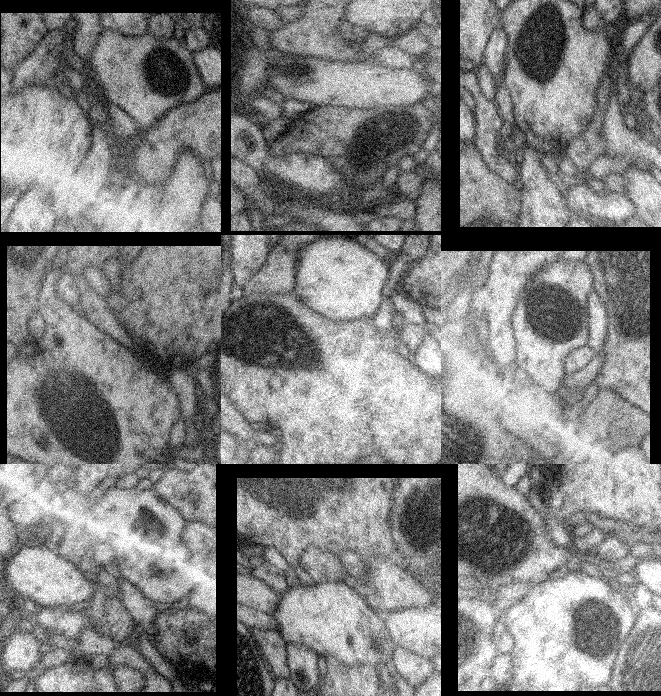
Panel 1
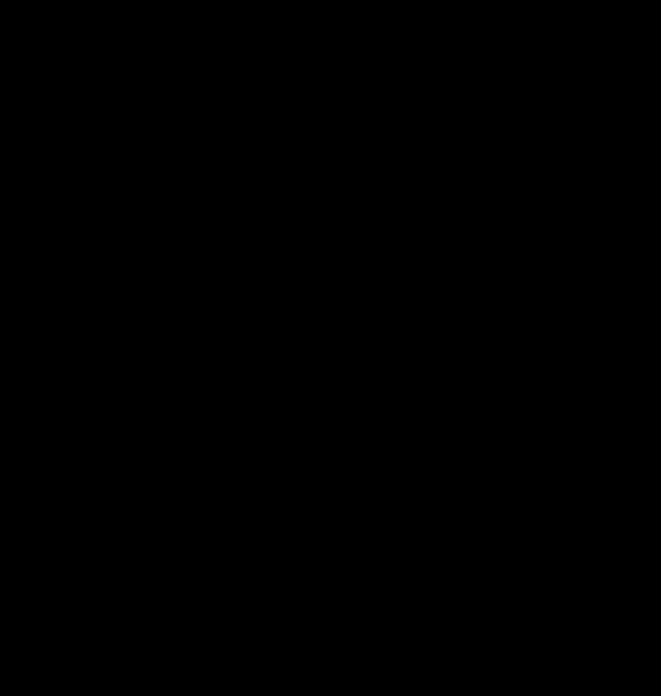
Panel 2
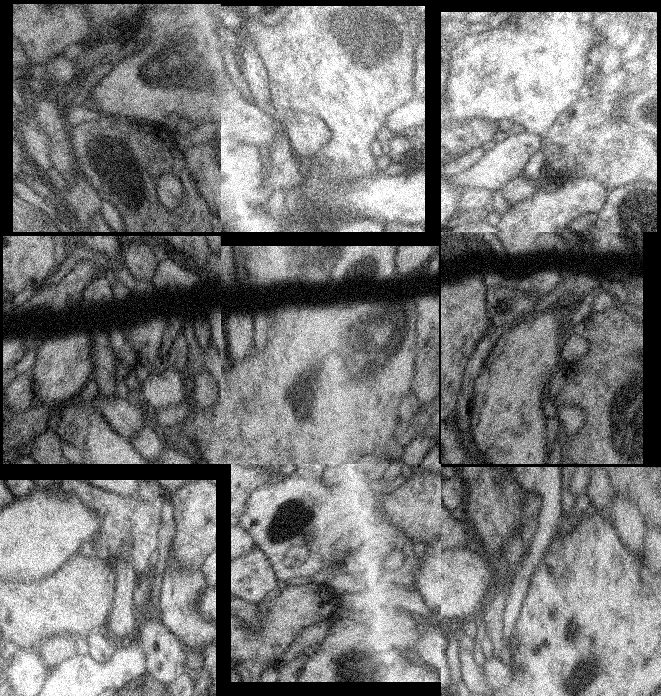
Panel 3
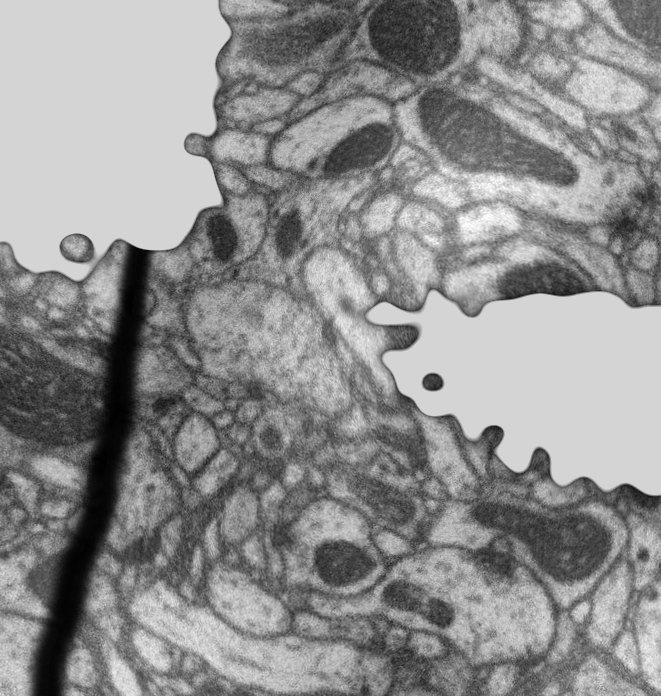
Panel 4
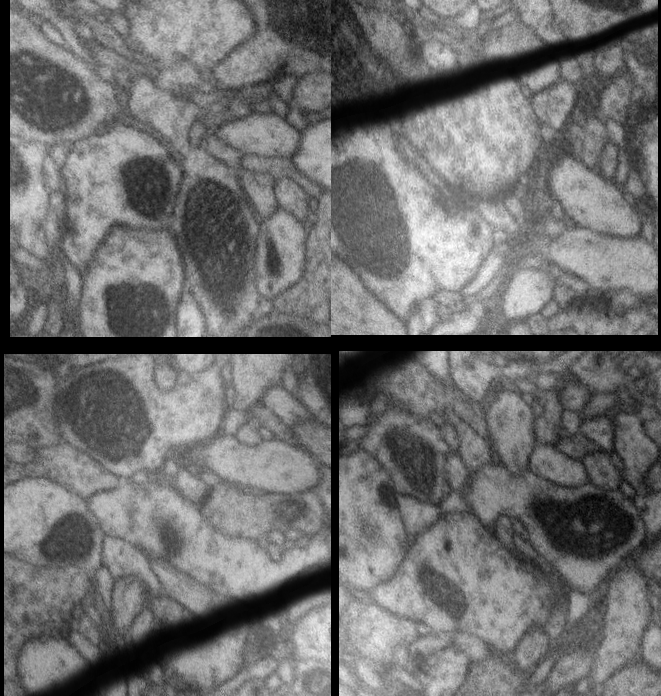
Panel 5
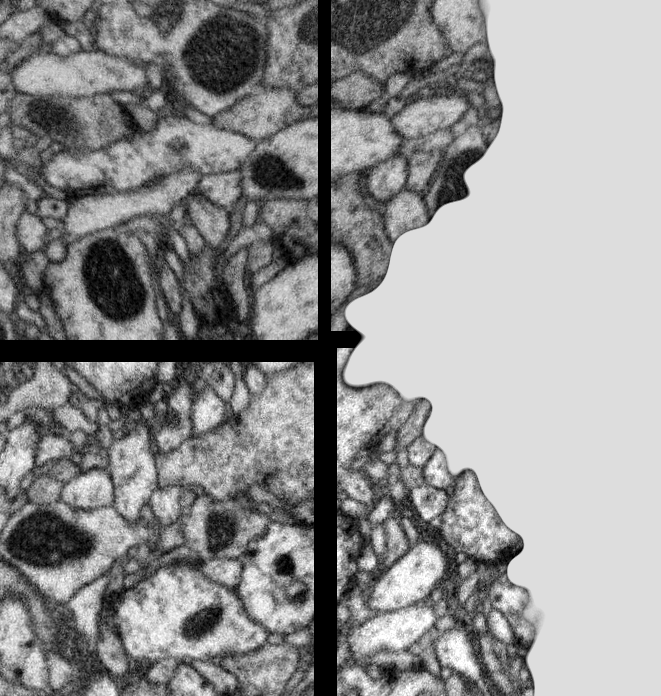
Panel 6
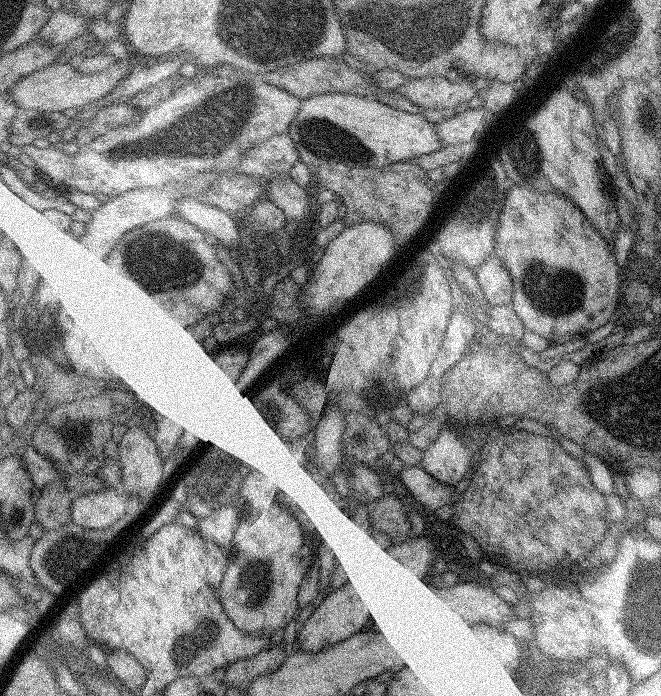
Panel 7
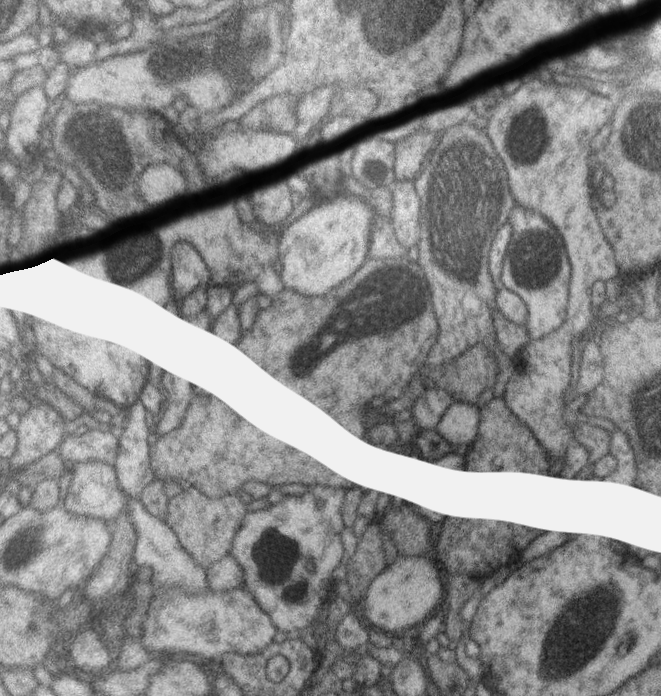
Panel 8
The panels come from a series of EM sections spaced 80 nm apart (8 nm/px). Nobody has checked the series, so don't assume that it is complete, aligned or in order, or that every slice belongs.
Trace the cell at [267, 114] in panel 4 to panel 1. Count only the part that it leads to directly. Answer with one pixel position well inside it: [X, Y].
[320, 565]

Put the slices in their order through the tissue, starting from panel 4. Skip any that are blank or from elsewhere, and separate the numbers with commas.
4, 7, 5, 6, 1, 8, 3

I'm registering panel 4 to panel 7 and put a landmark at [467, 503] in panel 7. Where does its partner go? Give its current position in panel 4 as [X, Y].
[171, 488]

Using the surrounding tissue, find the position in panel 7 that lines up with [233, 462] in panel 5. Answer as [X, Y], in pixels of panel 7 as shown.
[106, 83]

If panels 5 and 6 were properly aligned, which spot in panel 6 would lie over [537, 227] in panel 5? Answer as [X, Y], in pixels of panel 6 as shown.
[456, 593]

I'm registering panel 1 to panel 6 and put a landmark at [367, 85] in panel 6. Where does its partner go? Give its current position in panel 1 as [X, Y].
[300, 555]

